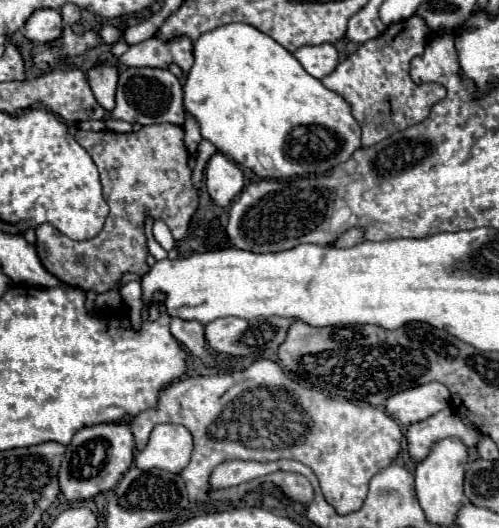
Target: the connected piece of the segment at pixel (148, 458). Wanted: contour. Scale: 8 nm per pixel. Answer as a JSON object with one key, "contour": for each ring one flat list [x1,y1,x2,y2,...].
{"contour":[[159,423,153,427,145,449,137,451,135,467,181,473,191,457,191,433,183,425]]}

